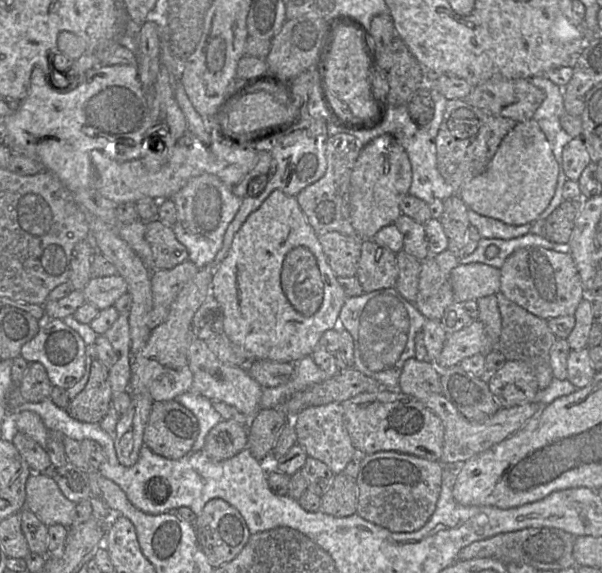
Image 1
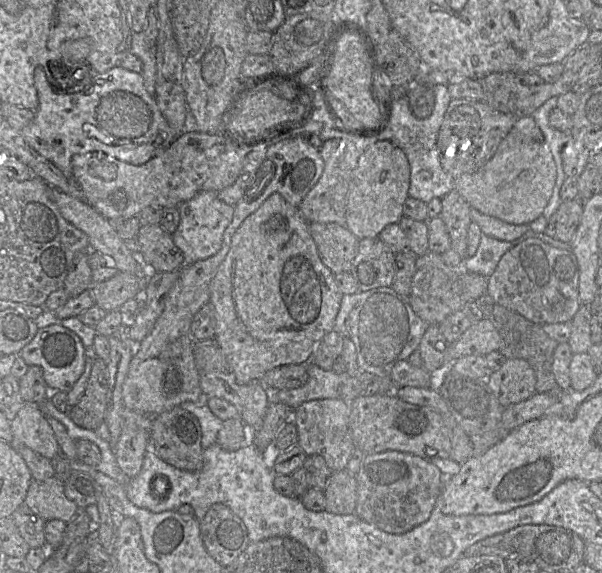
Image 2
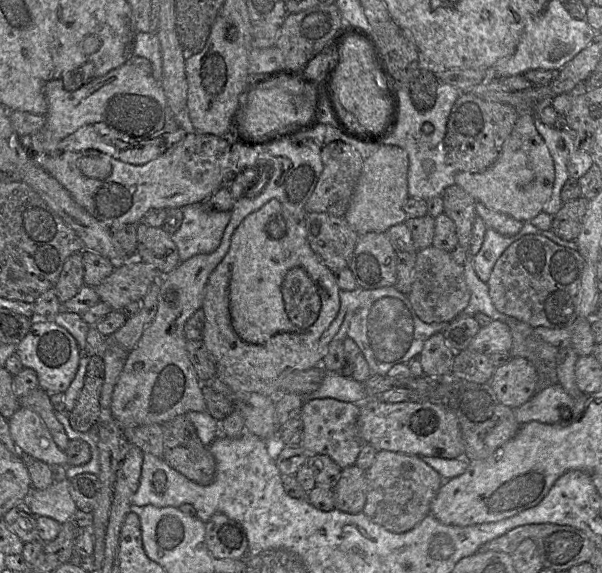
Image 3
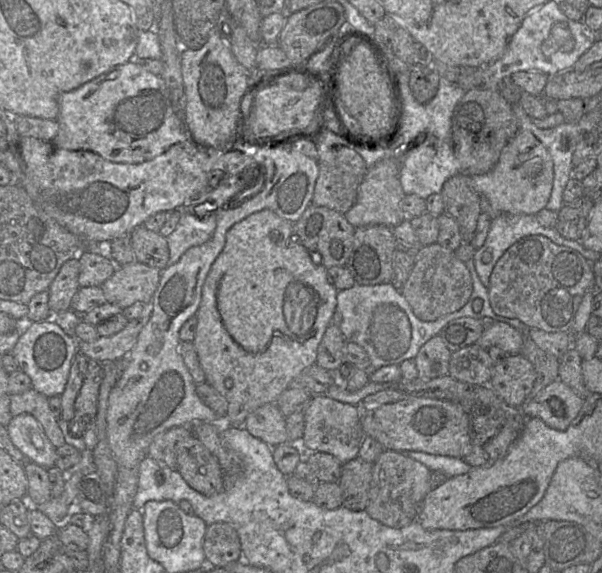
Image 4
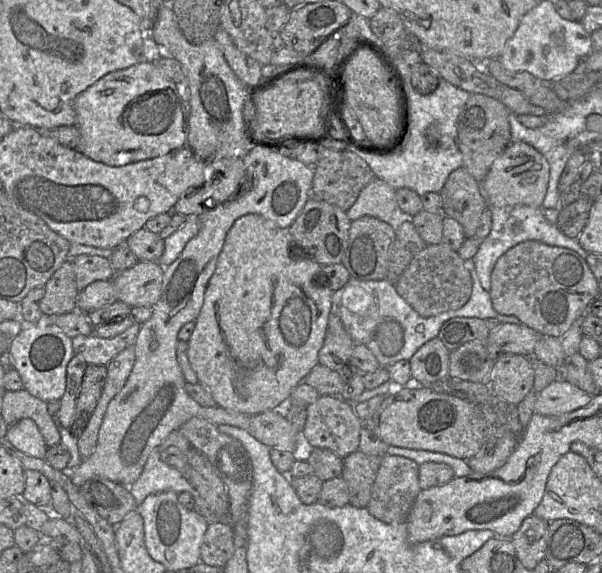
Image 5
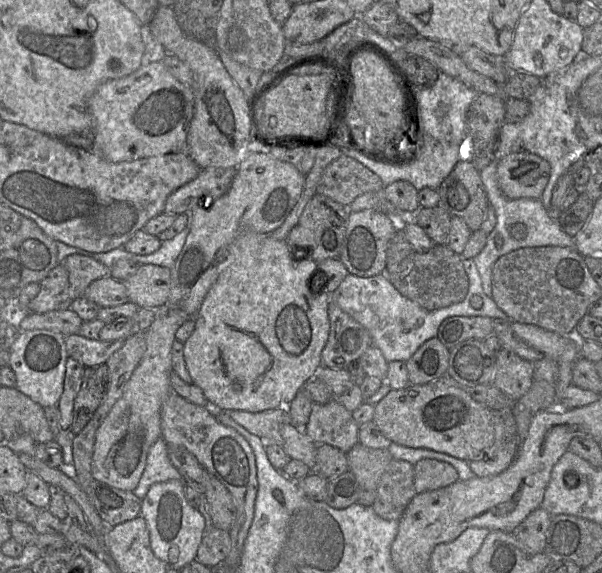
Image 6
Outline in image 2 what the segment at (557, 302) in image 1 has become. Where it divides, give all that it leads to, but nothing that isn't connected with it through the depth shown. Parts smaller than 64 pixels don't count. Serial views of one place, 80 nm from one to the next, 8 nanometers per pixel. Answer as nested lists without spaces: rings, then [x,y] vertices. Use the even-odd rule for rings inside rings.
[[[528,238],[509,249],[488,277],[487,296],[494,304],[516,312],[536,324],[570,322],[581,306],[579,269],[572,250]]]

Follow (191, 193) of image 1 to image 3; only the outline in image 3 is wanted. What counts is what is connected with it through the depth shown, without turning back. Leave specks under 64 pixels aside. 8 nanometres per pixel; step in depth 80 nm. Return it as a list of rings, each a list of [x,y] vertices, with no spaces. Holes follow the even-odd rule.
[[[205,202],[184,206],[180,227],[171,235],[180,261],[217,249],[230,220],[230,211],[209,209]]]

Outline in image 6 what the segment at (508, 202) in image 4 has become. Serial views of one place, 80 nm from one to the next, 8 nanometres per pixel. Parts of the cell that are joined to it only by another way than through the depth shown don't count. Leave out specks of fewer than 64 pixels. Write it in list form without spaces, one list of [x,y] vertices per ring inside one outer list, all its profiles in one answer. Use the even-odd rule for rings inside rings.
[[[519,151],[497,162],[497,182],[508,199],[540,199],[550,178],[550,165],[541,157]]]

